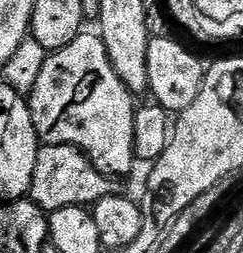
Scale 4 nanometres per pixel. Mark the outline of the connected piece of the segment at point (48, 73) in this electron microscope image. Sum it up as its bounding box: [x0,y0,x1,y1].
[29,31,137,179]

